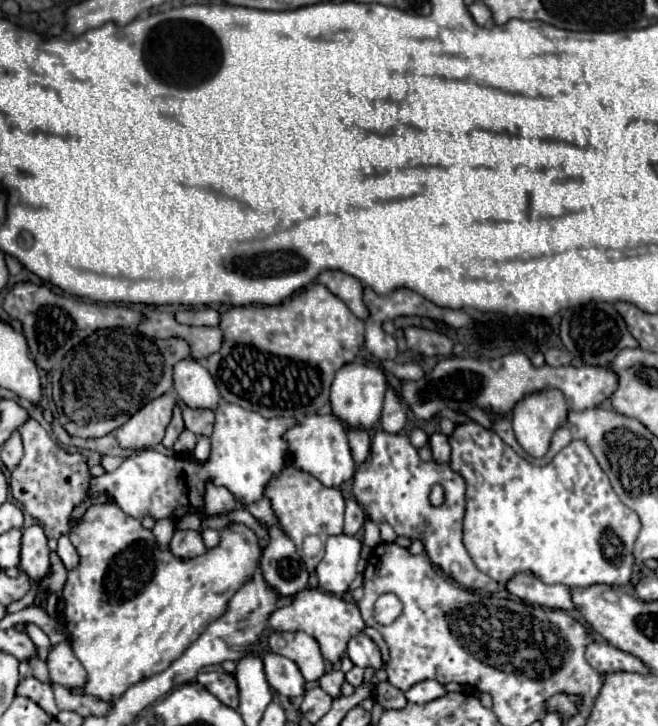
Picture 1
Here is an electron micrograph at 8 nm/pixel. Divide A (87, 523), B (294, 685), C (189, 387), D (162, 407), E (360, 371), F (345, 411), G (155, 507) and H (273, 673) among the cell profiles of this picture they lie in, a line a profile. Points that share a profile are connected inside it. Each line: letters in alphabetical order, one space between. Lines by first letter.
A
B H
C
D
E F
G

